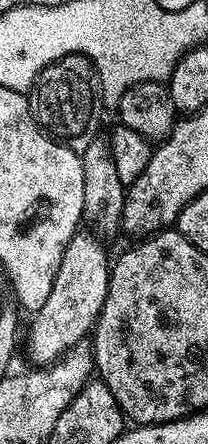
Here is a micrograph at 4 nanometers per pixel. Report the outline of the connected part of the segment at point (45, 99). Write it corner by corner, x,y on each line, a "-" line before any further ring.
69,53
66,57
60,57
57,61
52,61
33,81
32,89
28,90
29,110
33,112
33,117
38,125
49,134
50,137
66,145
71,151
82,153
87,151
93,138
98,136
97,129
97,108
102,108
101,87
99,84
99,74
97,66
85,56
84,53

